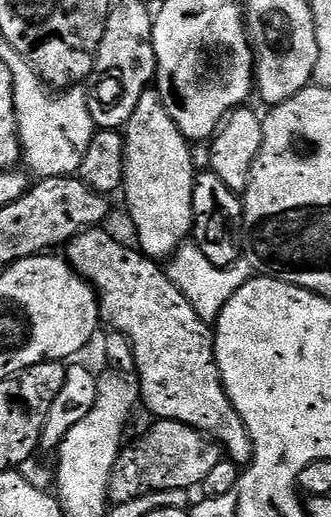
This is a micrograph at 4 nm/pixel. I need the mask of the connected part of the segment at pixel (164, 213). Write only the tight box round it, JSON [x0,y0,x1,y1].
[122,88,197,260]

